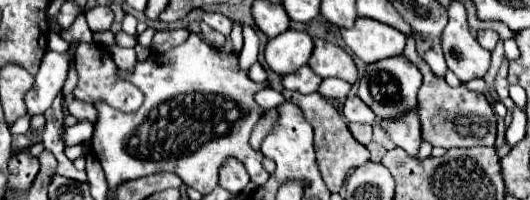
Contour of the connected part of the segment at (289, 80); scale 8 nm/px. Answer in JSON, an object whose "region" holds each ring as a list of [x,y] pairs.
{"region":[[[302,66],[298,68],[296,72],[292,74],[286,74],[282,78],[282,86],[286,90],[294,90],[294,92],[300,92],[300,94],[310,94],[310,92],[316,92],[318,86],[320,86],[322,78],[316,76],[310,66]]]}

